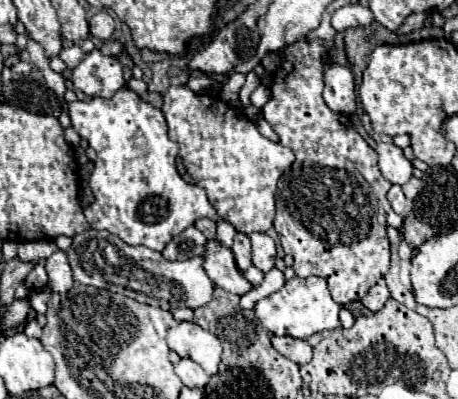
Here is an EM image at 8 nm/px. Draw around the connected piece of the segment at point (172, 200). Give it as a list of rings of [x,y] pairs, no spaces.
[[[122,88],[110,100],[96,96],[88,102],[82,102],[82,100],[70,102],[68,114],[70,114],[74,130],[82,138],[88,138],[88,144],[96,150],[96,156],[98,156],[94,162],[94,172],[90,176],[90,188],[96,200],[94,204],[84,208],[90,228],[108,230],[110,234],[122,238],[130,246],[142,244],[142,246],[162,252],[174,234],[192,226],[198,218],[210,218],[216,222],[216,238],[224,246],[228,248],[232,246],[238,230],[210,206],[202,188],[190,186],[180,178],[176,170],[176,156],[178,156],[180,146],[168,138],[168,126],[162,110],[144,102],[136,92]]]

